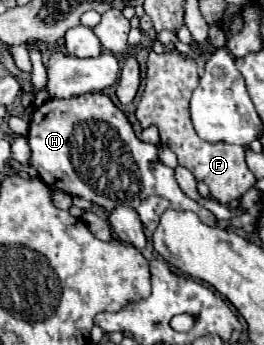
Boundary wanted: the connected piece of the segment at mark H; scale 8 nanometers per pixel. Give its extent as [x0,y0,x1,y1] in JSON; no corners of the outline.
[25,92,217,230]

